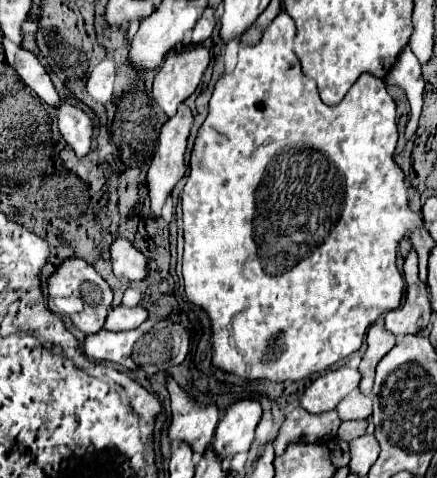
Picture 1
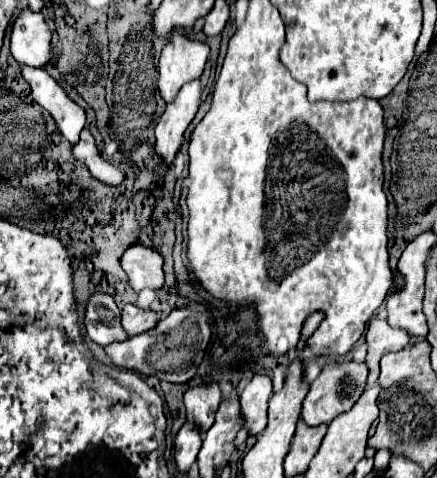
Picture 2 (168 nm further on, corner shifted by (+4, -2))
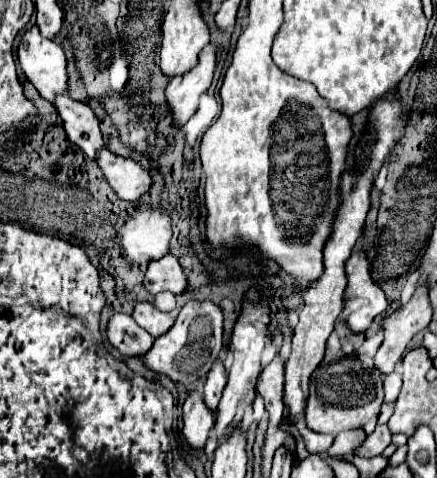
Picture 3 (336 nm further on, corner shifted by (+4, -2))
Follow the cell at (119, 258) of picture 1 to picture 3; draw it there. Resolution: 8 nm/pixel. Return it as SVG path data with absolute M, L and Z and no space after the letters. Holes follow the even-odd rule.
M166 255L156 261L152 259L146 269L144 289L152 295L156 295L160 291L182 293L186 289L186 275L182 273L178 259L174 255Z

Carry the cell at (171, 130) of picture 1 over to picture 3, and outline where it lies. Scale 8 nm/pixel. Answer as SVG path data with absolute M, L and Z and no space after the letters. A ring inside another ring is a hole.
M208 45L200 53L198 65L184 77L176 77L166 87L166 101L172 111L172 125L182 129L186 121L196 113L200 95L208 91L216 67L216 47Z

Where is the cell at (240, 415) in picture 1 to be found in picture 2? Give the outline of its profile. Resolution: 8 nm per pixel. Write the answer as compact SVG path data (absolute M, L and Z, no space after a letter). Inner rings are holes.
M256 373L254 379L246 385L246 389L240 393L240 407L244 415L244 427L250 429L250 435L258 435L268 425L268 399L272 395L272 377L264 373Z

